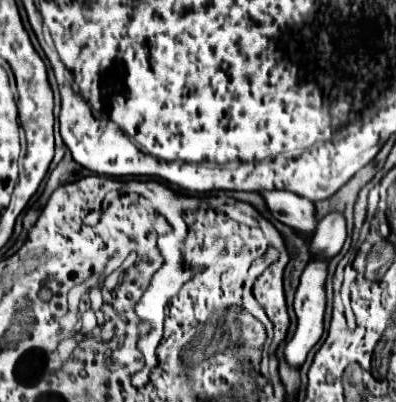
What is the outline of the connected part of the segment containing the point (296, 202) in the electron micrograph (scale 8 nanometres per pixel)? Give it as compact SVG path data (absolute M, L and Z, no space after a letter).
M262 190L260 194L276 220L304 234L308 232L308 236L314 234L316 216L314 216L314 204L310 200L286 190Z

